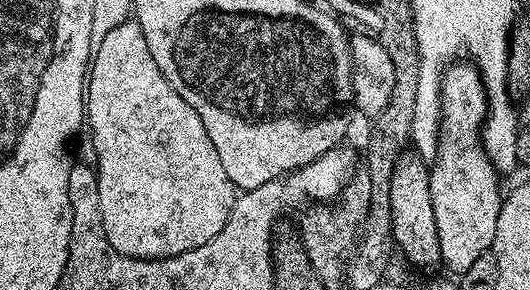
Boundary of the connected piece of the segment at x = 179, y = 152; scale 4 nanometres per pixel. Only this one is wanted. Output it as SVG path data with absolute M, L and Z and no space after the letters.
M128 21L117 25L117 29L109 29L105 37L98 40L89 64L89 74L85 88L85 123L91 126L91 143L95 146L93 166L99 176L99 208L101 221L105 229L105 237L109 237L109 245L117 249L117 253L125 253L134 259L167 259L171 255L180 255L189 249L197 249L197 245L205 245L205 241L213 241L221 229L225 229L225 221L229 221L229 213L235 204L237 189L233 181L229 181L229 173L221 165L221 157L217 157L217 149L213 149L213 141L209 141L209 133L205 133L205 125L201 125L201 117L197 117L197 109L165 81L165 73L157 69L157 61L153 61L153 53L149 53L149 45L145 45L145 33L141 33L141 25Z

